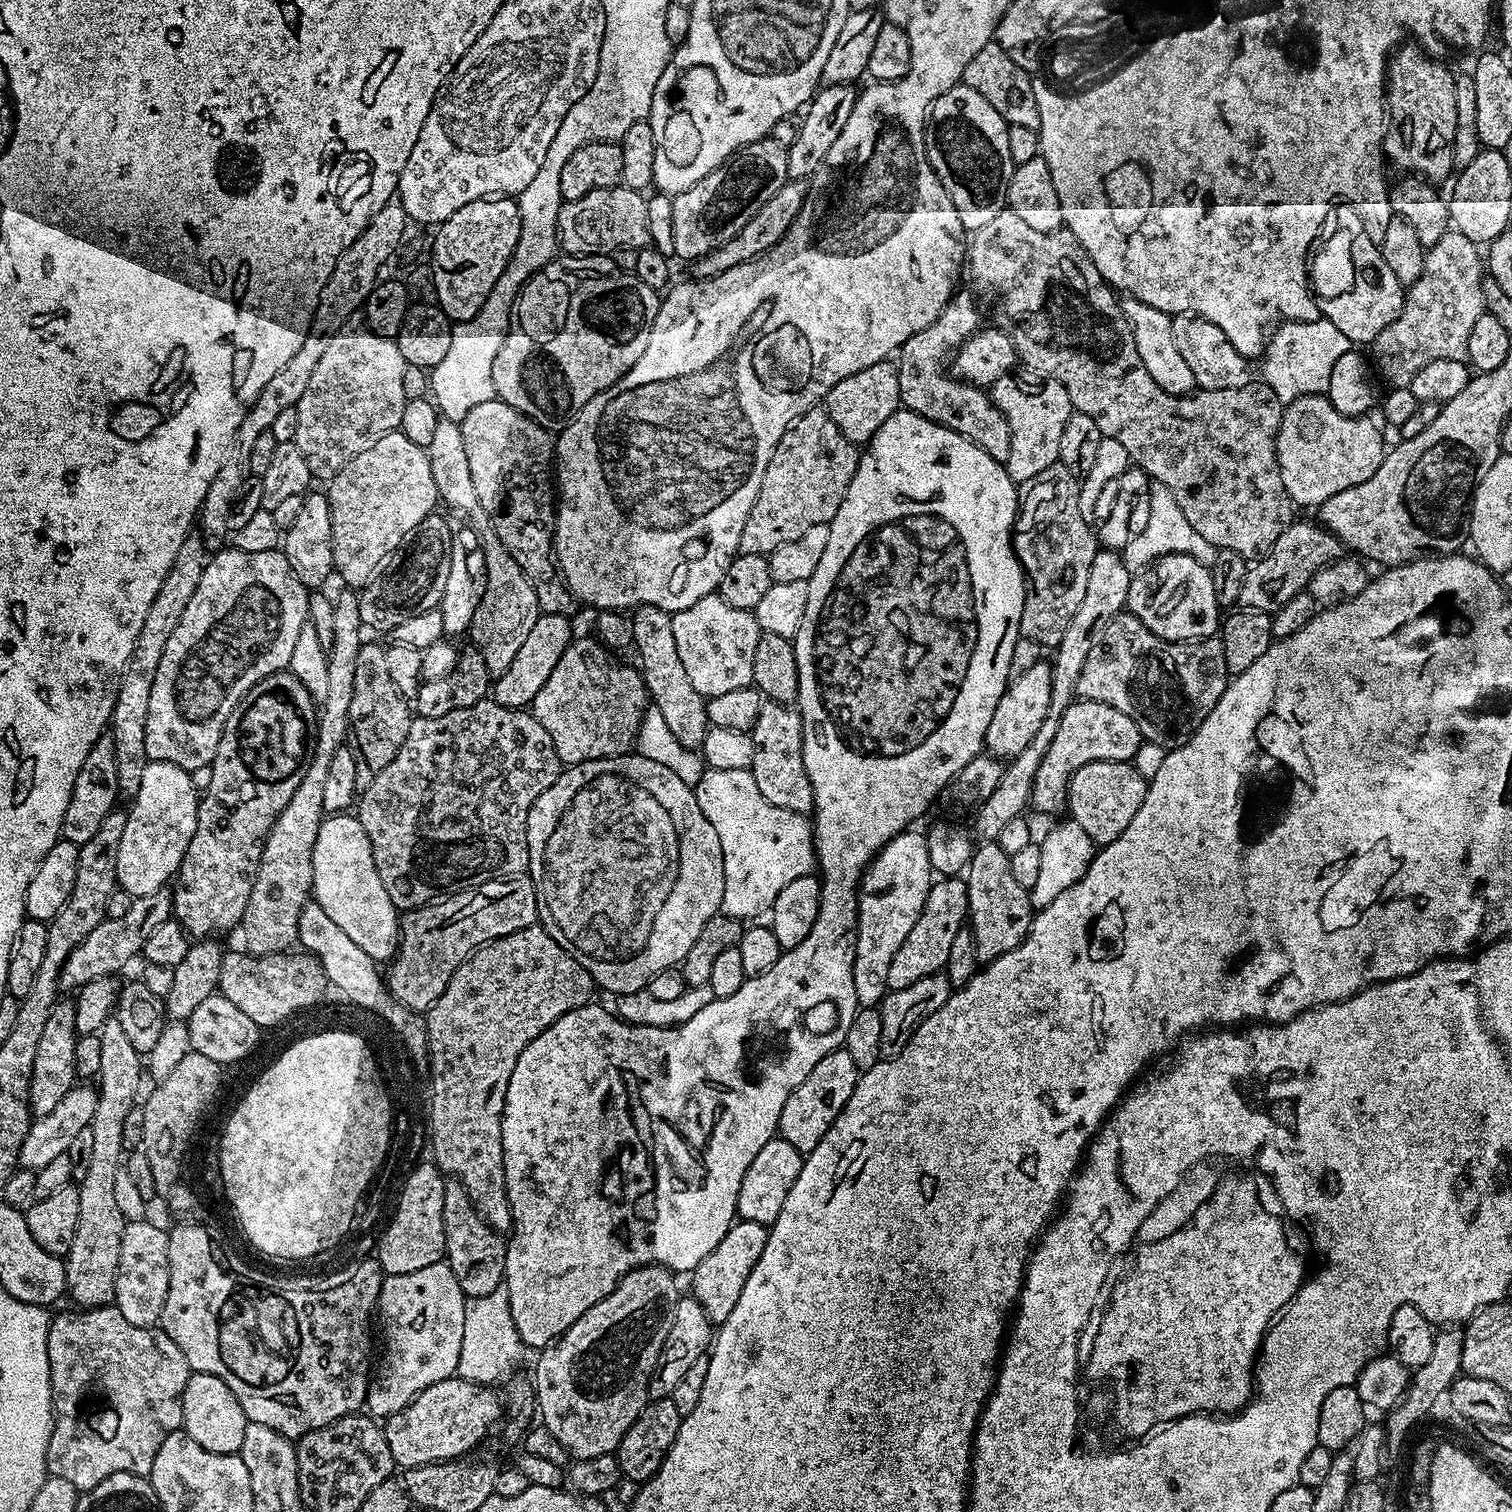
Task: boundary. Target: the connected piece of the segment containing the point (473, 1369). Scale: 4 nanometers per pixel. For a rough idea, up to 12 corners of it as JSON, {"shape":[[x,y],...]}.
{"shape":[[507,1287],[465,1303],[456,1375],[495,1385],[526,1349]]}

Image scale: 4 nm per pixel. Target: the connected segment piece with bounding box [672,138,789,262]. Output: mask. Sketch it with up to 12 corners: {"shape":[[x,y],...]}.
{"shape":[[747,144],[672,196],[685,262],[730,242],[789,183],[788,149]]}

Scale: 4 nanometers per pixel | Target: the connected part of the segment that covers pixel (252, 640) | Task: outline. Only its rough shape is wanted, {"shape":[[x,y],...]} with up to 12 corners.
{"shape":[[228,546],[166,642],[149,761],[211,764],[234,706],[287,669],[309,589]]}

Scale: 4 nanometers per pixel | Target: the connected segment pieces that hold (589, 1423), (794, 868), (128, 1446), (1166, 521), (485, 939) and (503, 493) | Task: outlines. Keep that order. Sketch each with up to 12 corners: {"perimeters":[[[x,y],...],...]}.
{"perimeters":[[[620,1277],[539,1349],[538,1416],[572,1460],[615,1453],[682,1295]],[[749,769],[694,791],[722,842],[722,902],[765,915],[817,871],[813,821],[766,802]],[[115,1306],[48,1326],[48,1471],[148,1476],[181,1431],[174,1338]],[[1153,483],[1148,521],[1122,550],[1143,570],[1182,554],[1212,565],[1218,550],[1182,514],[1169,488]],[[527,875],[400,916],[386,983],[424,1014],[454,970],[537,923]],[[499,398],[458,423],[478,502],[534,586],[554,559],[556,440]]]}

